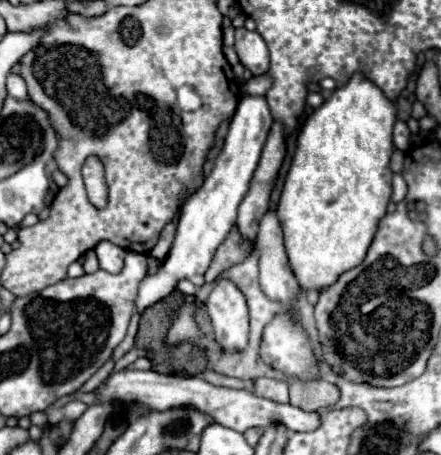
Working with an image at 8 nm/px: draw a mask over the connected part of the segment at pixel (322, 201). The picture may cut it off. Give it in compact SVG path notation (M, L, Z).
M356 72L344 86L338 86L326 100L320 108L316 108L304 122L300 134L298 134L298 140L296 140L296 152L292 156L292 164L290 164L290 170L286 174L286 180L284 180L284 188L282 188L282 196L280 196L280 202L278 202L278 220L282 224L282 230L284 230L284 246L286 246L286 254L288 254L288 260L290 260L290 268L300 284L302 290L322 290L326 288L326 284L334 284L334 280L338 280L338 276L350 268L356 268L366 252L368 252L368 246L374 238L374 232L376 232L376 226L378 226L378 220L386 214L386 206L390 202L390 194L392 194L392 170L390 170L390 156L394 152L394 144L392 144L392 128L394 128L394 122L396 122L396 104L392 100L388 100L384 96L384 92L372 82L368 80L366 76L362 76L360 72Z

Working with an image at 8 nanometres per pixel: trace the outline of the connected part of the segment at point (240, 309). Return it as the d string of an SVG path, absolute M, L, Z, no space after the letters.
M218 280L206 298L214 338L226 350L242 350L248 344L248 304L232 280Z

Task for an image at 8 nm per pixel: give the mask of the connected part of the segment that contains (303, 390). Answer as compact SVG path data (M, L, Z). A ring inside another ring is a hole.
M294 380L290 384L290 404L298 406L306 412L318 412L320 408L330 408L340 400L338 386L324 380L300 382Z

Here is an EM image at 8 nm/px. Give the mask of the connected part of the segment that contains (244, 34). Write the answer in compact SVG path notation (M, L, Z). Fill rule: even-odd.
M236 28L234 50L236 50L240 62L254 76L267 73L270 64L269 50L258 32L250 32L246 28Z

